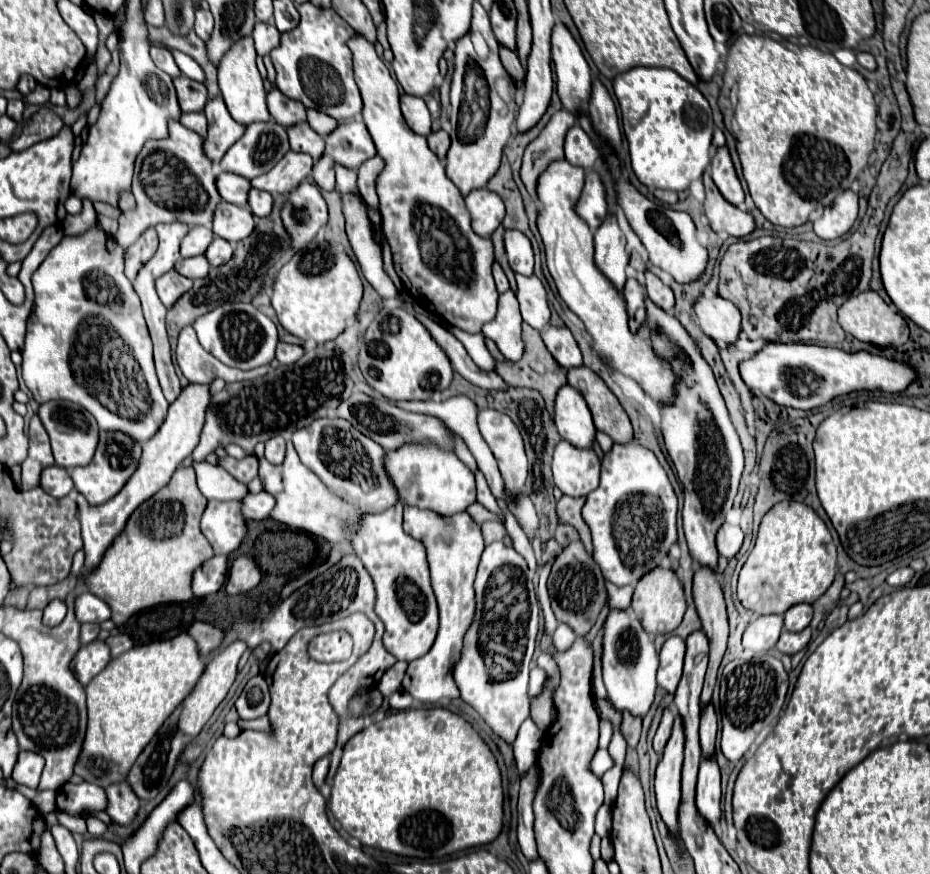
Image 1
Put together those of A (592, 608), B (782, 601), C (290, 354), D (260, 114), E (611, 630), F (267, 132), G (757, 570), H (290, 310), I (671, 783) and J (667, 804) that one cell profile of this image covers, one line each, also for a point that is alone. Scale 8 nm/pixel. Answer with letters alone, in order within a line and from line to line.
A
B G
C
D
E
F
H
I J

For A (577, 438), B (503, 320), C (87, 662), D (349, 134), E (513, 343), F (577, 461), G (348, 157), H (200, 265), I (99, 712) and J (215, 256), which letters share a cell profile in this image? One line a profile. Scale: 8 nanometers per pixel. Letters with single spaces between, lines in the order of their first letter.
A
B E
C
D G
F
H
I
J

